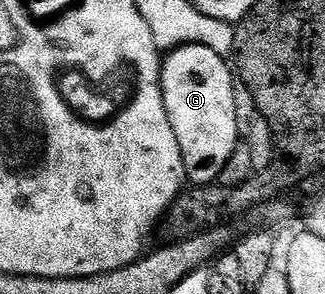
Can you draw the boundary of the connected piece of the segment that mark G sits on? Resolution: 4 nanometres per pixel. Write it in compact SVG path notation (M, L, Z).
M178 46L163 58L160 65L162 99L184 156L185 178L193 186L219 182L220 173L241 140L236 114L237 88L229 62L209 47Z

